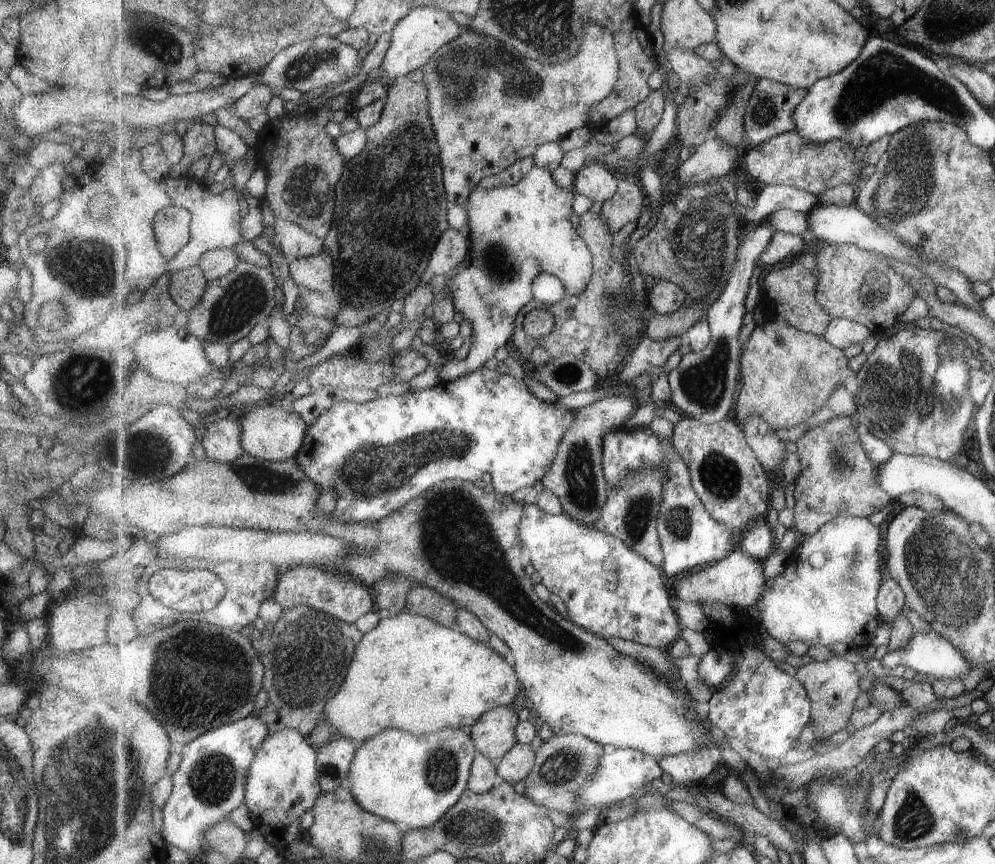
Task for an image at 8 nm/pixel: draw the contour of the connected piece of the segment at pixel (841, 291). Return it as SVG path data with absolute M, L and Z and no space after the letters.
M828 244L817 253L816 263L818 266L816 299L819 304L833 318L845 317L854 320L879 334L885 330L891 330L891 326L897 323L897 318L905 314L913 298L917 296L914 288L904 277L894 271L885 256L878 255L874 251L866 251L853 245Z

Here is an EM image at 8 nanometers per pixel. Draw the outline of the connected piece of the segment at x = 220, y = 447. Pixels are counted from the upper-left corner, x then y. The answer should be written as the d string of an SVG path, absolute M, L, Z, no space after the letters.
M222 418L208 425L202 437L207 458L220 463L235 462L246 453L242 443L242 424Z

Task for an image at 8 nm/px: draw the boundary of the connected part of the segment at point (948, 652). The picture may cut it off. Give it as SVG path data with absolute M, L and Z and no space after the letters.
M933 630L927 634L916 633L911 642L901 650L890 651L881 659L885 668L897 668L899 665L911 667L917 674L930 674L946 682L961 680L973 668L968 658L950 640Z

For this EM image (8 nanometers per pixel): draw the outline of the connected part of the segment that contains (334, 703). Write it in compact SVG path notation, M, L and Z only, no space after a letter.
M405 610L397 616L382 618L374 629L364 634L357 645L347 680L326 706L326 717L338 730L337 736L357 741L372 739L387 728L399 728L421 736L443 728L472 727L486 712L513 704L521 688L515 667L507 664L507 660L488 644Z

